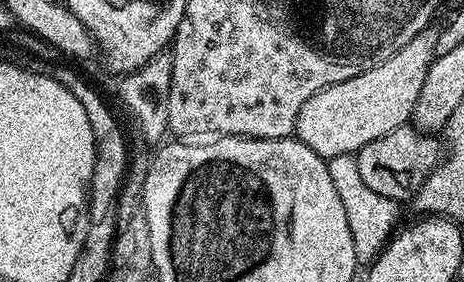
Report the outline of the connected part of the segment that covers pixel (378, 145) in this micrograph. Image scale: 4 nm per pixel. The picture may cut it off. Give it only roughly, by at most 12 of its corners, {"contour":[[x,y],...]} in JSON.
{"contour":[[405,125],[355,152],[375,193],[411,200],[440,164],[435,134]]}

